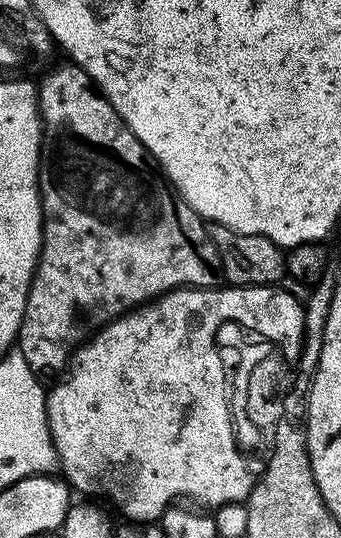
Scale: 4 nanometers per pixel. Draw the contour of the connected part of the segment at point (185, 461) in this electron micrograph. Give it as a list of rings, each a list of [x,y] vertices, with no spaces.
[[[254,284],[252,286],[218,286],[216,288],[174,288],[172,292],[150,300],[149,303],[140,305],[124,316],[118,316],[116,320],[109,321],[100,332],[93,333],[71,357],[71,363],[64,373],[65,380],[58,379],[52,389],[48,389],[45,398],[45,413],[49,419],[49,433],[53,439],[53,445],[57,451],[60,471],[74,493],[82,492],[82,497],[102,496],[110,500],[119,511],[125,515],[124,519],[129,522],[137,520],[160,521],[161,515],[168,510],[180,496],[193,496],[192,503],[204,506],[209,510],[222,508],[224,504],[245,504],[249,499],[253,487],[257,485],[257,478],[261,475],[263,467],[259,459],[252,460],[243,451],[239,443],[238,433],[234,430],[233,420],[229,417],[227,396],[225,394],[225,368],[226,361],[215,358],[214,351],[217,349],[213,328],[209,328],[209,312],[243,312],[245,324],[255,326],[262,331],[262,336],[269,338],[273,346],[283,350],[286,361],[296,362],[301,359],[301,343],[305,340],[305,305],[299,299],[296,300],[285,286],[270,286],[268,284]]]

